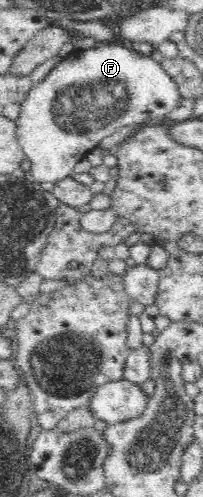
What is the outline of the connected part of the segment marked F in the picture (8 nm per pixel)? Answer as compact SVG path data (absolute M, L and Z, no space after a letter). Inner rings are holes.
M124 41L96 42L86 50L75 48L64 57L40 84L33 85L22 102L19 118L16 120L16 139L24 151L25 158L32 162L27 174L34 182L53 182L70 176L74 166L98 147L104 138L112 135L118 126L130 126L141 122L156 122L166 117L180 102L180 91L172 79L150 55L143 55L131 49ZM78 84L76 94L78 112L75 111L73 98L66 94L66 88Z

